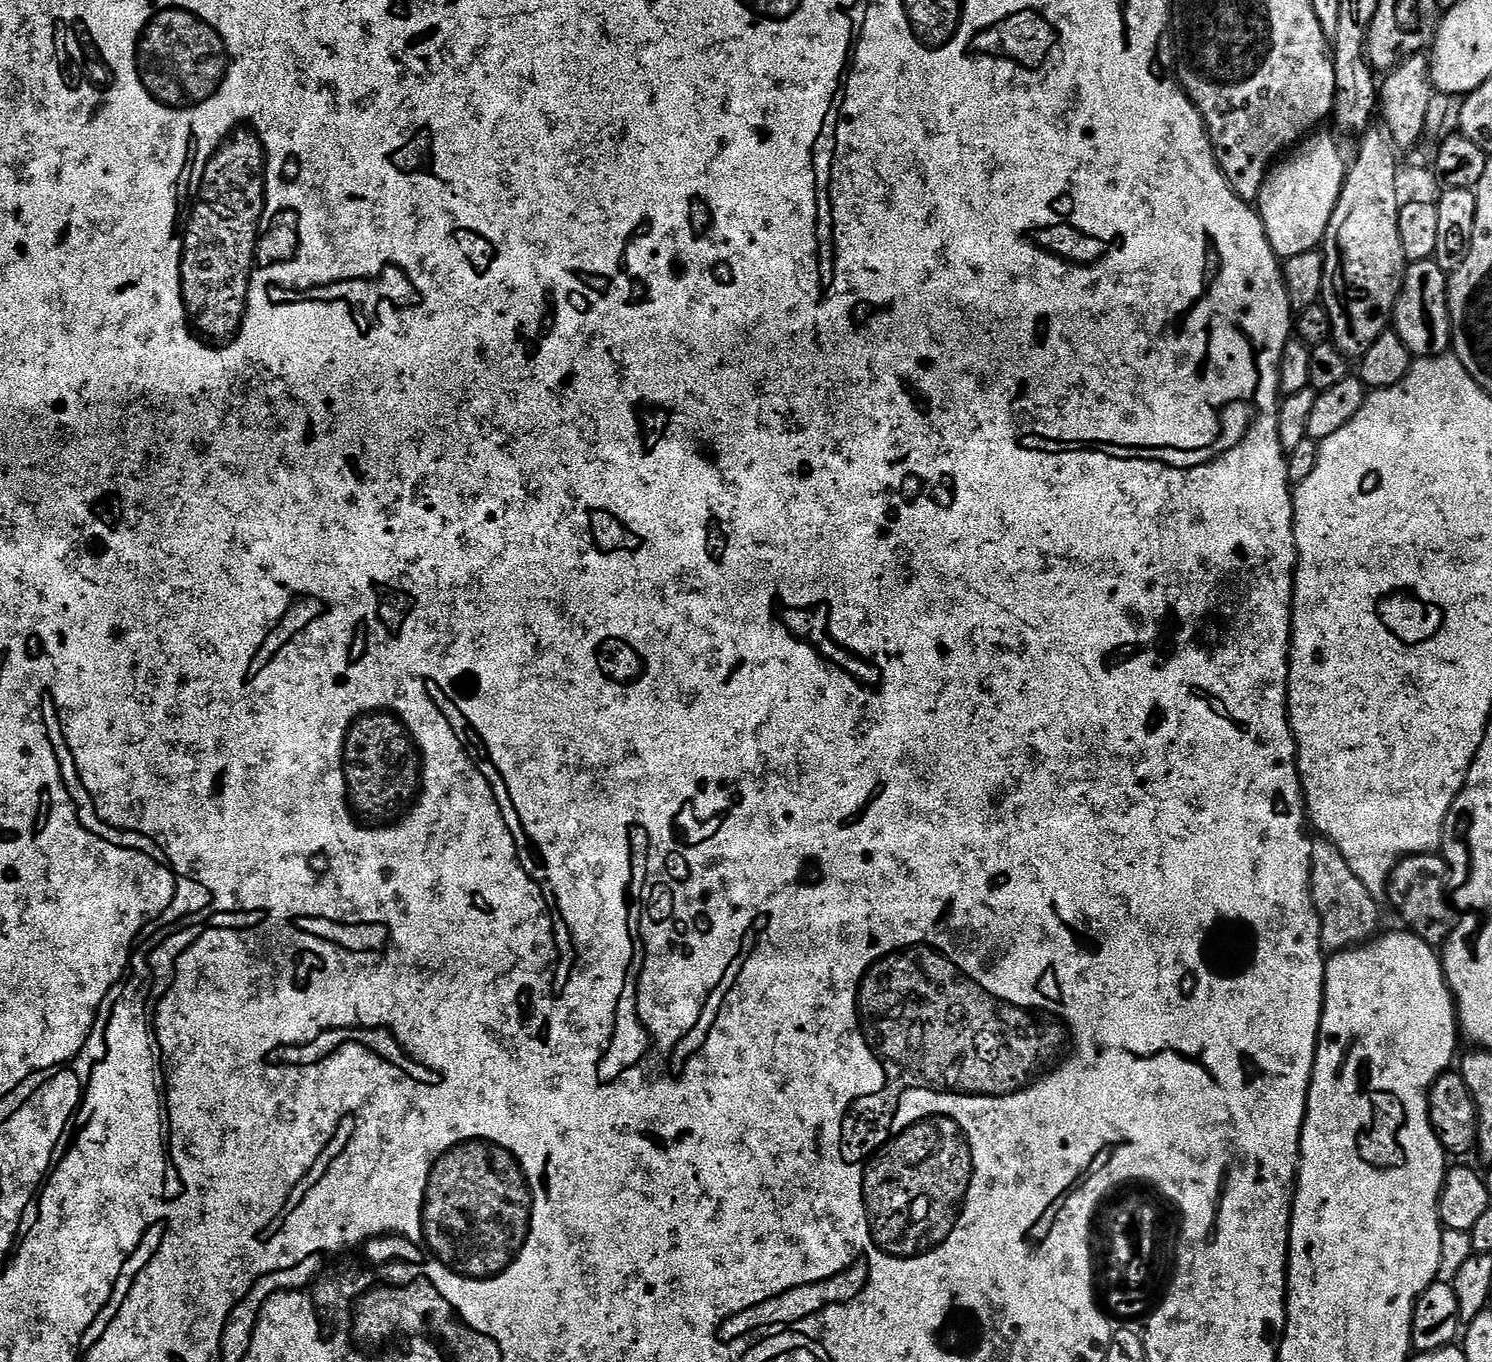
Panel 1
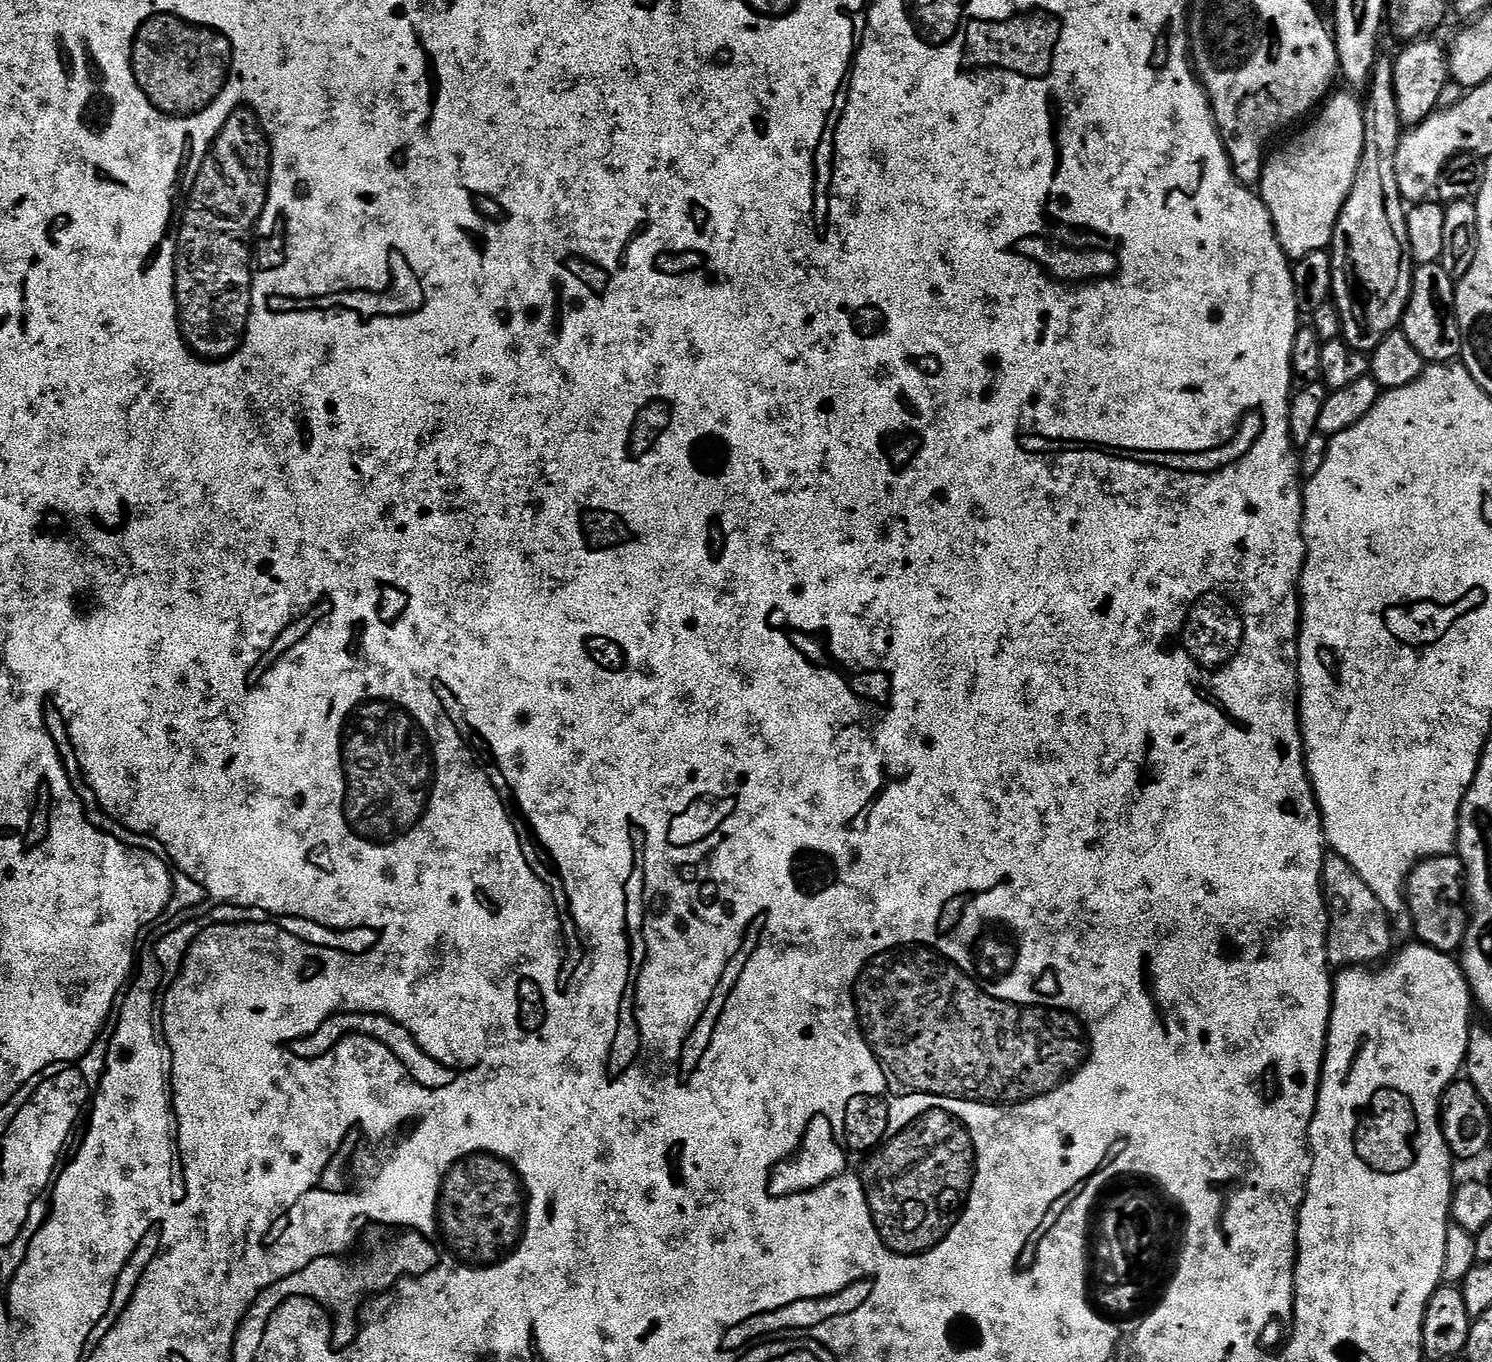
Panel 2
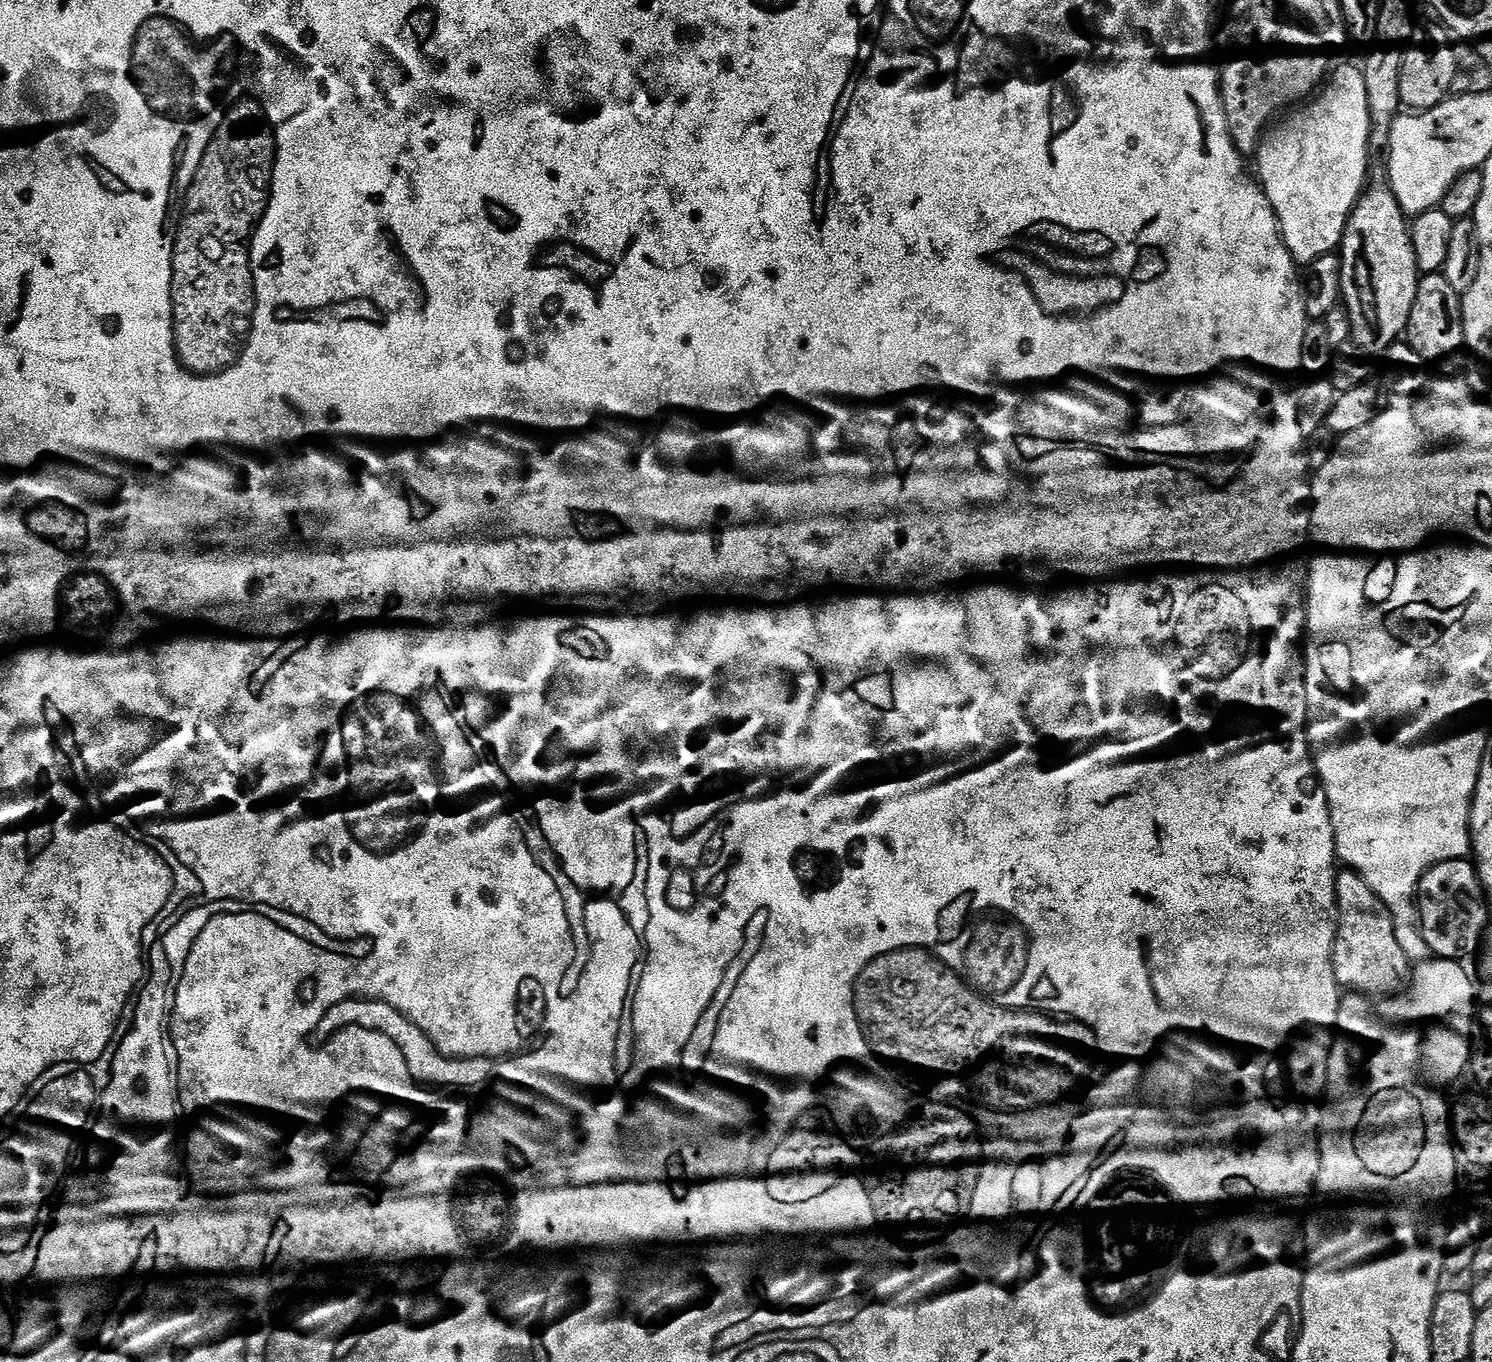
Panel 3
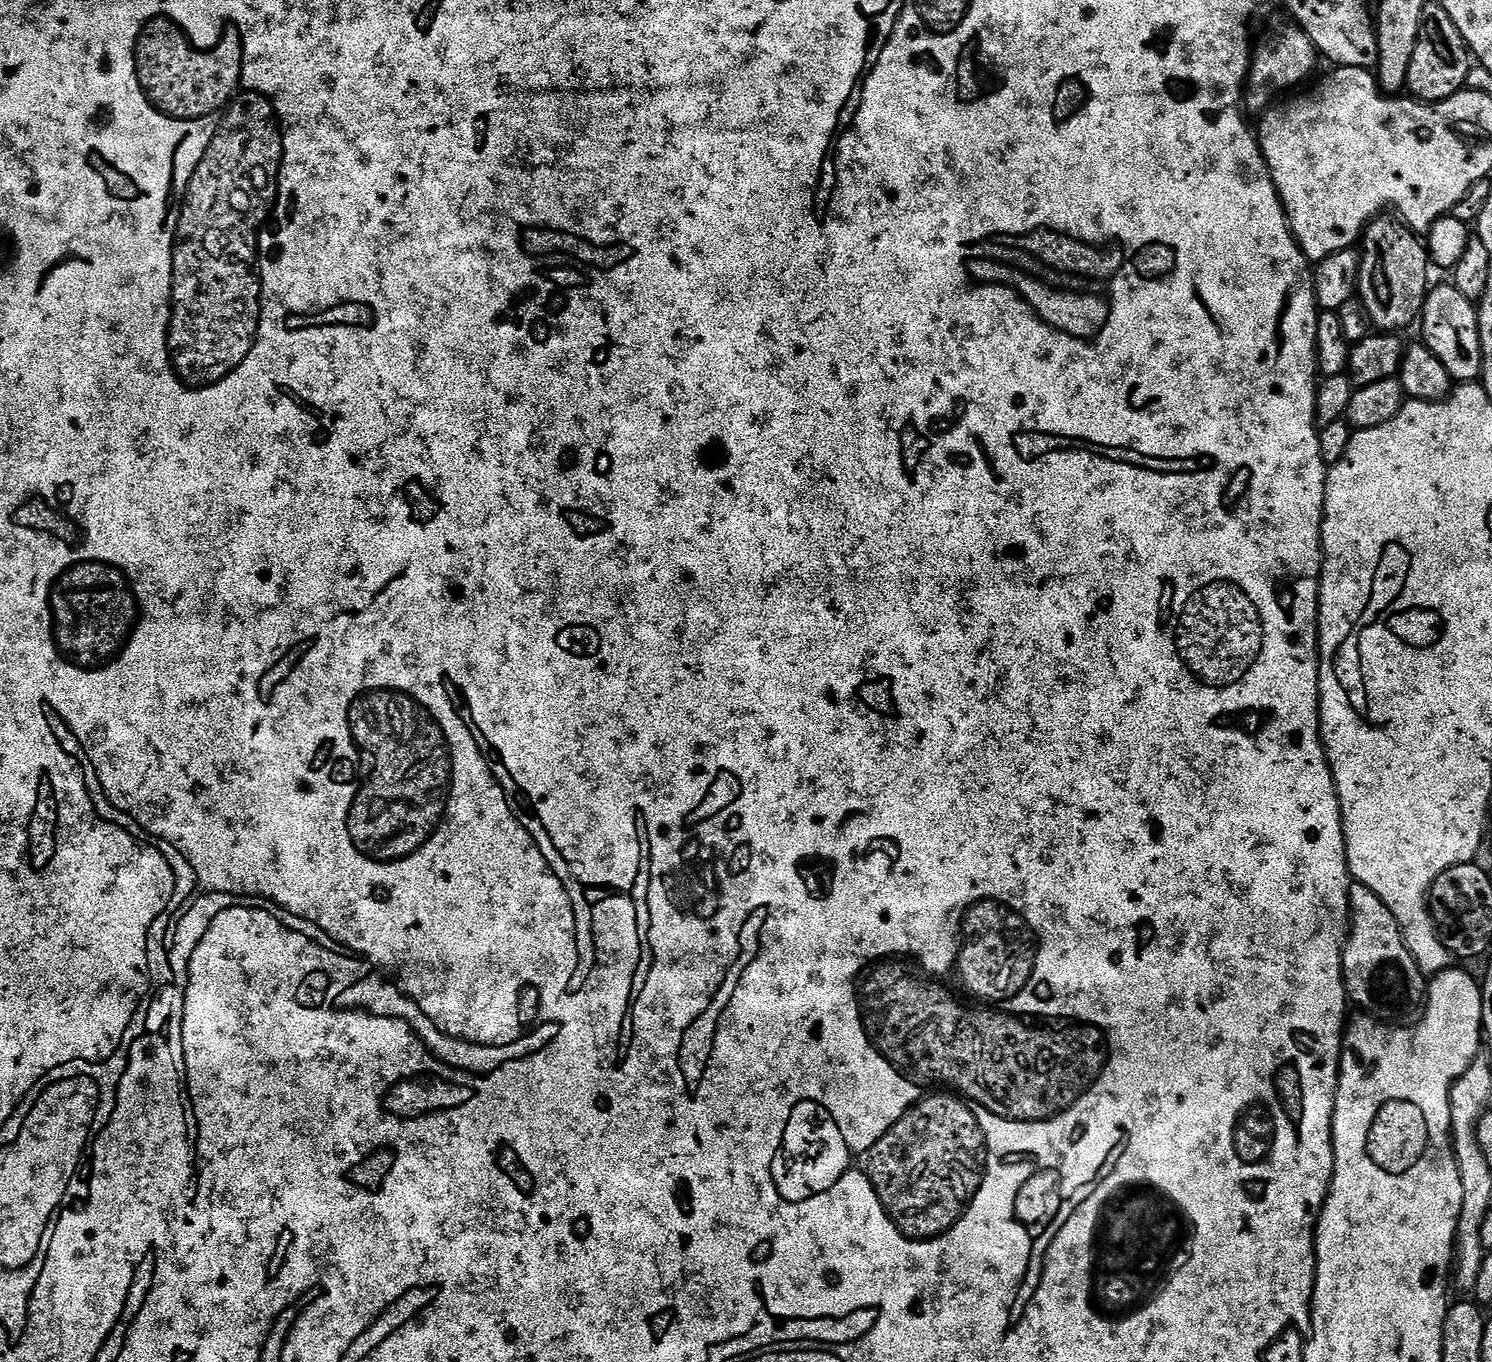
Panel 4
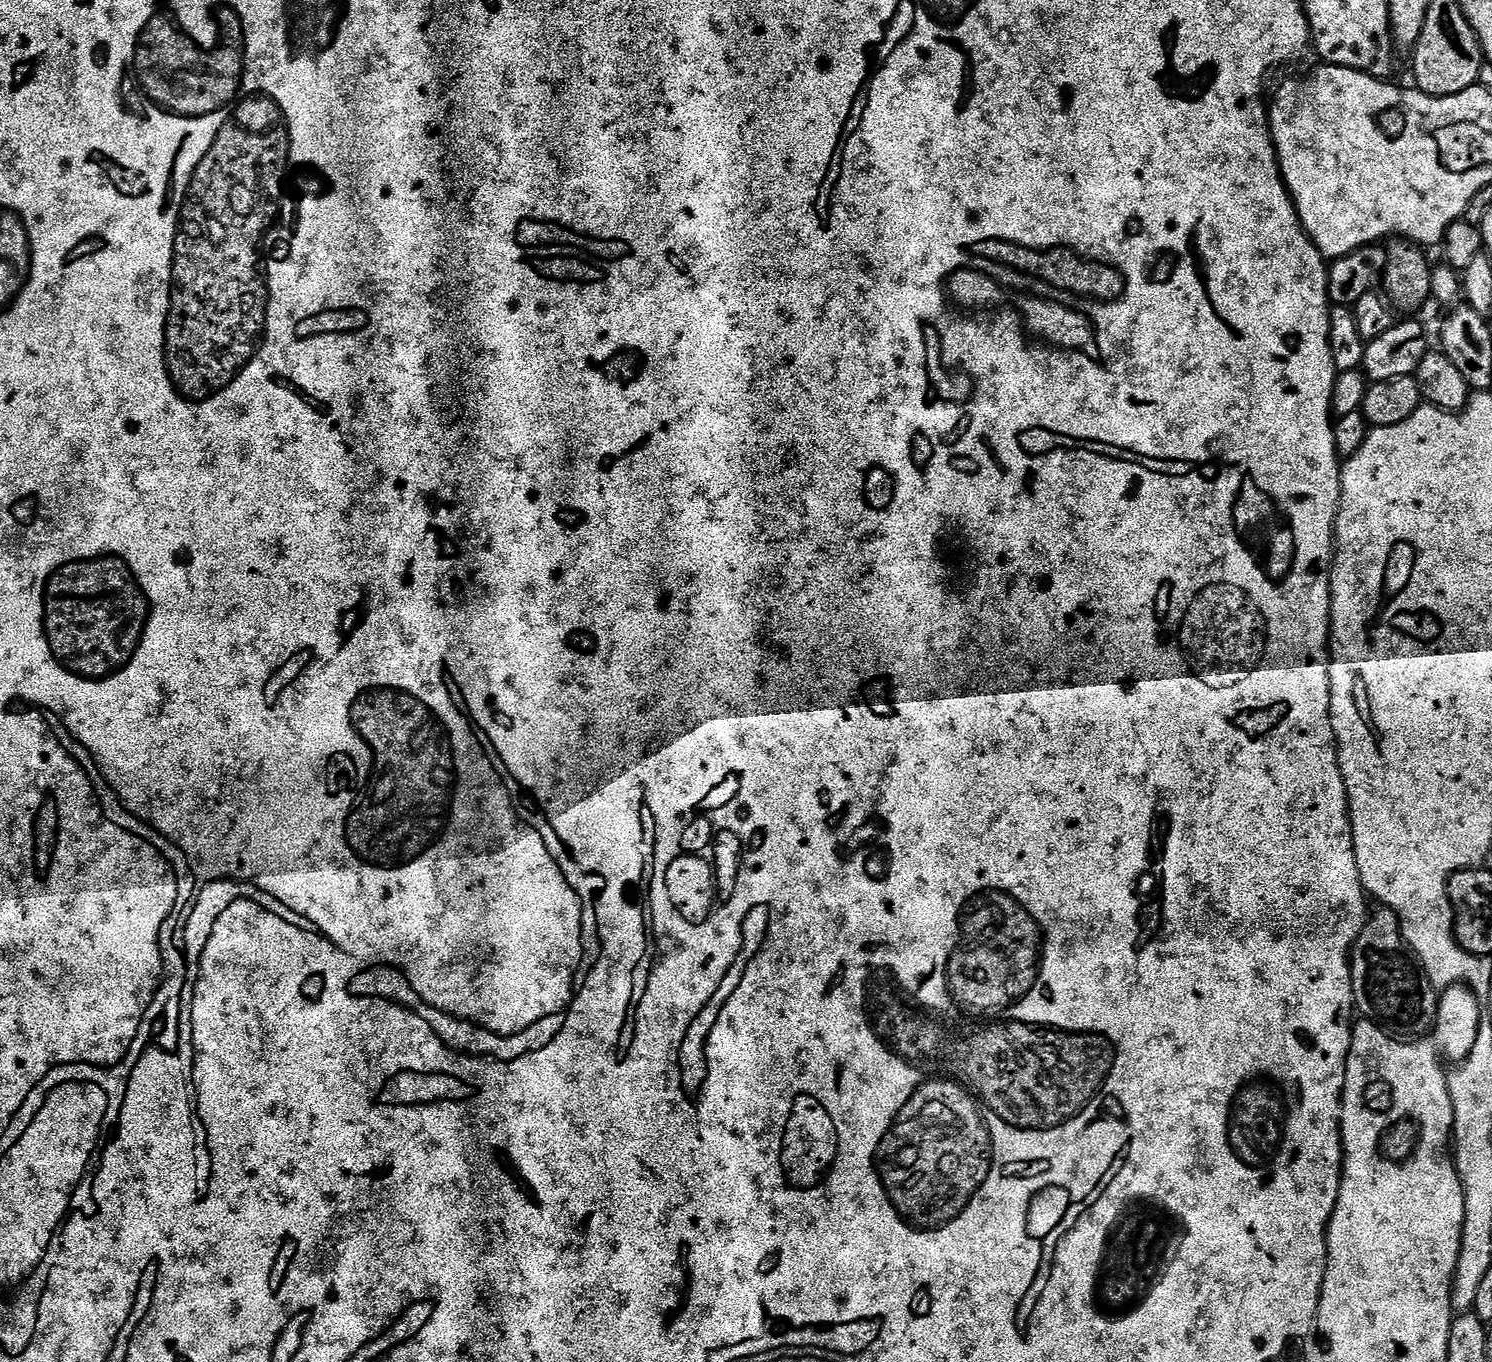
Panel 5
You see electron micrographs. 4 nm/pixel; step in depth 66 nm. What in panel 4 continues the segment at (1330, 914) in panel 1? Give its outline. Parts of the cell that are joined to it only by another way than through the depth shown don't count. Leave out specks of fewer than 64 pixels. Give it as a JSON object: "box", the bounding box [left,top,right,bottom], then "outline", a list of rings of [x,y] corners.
{"box":[1344,883,1425,1022],"outline":[[[1353,883],[1348,890],[1348,914],[1350,927],[1348,939],[1344,941],[1344,991],[1348,993],[1349,1001],[1360,1007],[1361,1013],[1381,1022],[1392,1022],[1395,1016],[1410,1011],[1412,1004],[1419,1005],[1425,999],[1425,973],[1420,971],[1415,960],[1409,954],[1394,914],[1390,914],[1386,902],[1382,902],[1382,898],[1378,898],[1378,894],[1374,894],[1374,890]]]}

